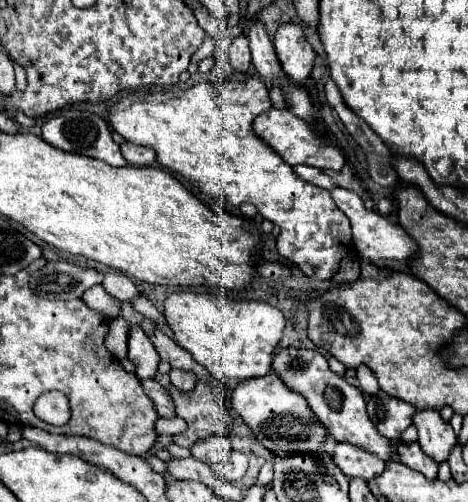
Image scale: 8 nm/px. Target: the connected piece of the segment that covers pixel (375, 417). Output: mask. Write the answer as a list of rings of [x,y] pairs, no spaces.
[[[379,390],[375,396],[369,398],[367,402],[367,412],[371,422],[375,424],[377,432],[381,436],[385,436],[387,440],[399,440],[403,430],[407,426],[411,426],[411,416],[415,414],[415,406],[401,400],[401,398],[393,398],[389,394],[385,394],[383,390]]]

